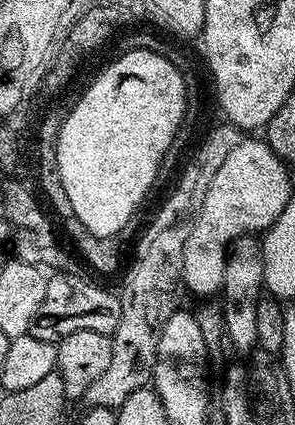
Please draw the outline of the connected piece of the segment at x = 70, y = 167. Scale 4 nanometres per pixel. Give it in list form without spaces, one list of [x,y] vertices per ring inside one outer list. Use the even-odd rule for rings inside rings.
[[[136,48],[128,54],[120,56],[116,62],[111,62],[95,79],[91,82],[91,87],[80,96],[75,102],[75,107],[66,112],[62,119],[62,126],[59,129],[59,138],[56,140],[56,160],[59,169],[59,179],[65,188],[65,196],[69,196],[69,204],[73,204],[75,222],[93,232],[93,236],[102,238],[114,238],[122,235],[123,229],[131,222],[131,217],[135,214],[135,209],[147,198],[147,193],[151,190],[151,185],[159,178],[159,165],[165,156],[166,149],[172,144],[177,134],[178,126],[182,122],[183,113],[186,111],[189,99],[189,91],[183,80],[182,73],[175,67],[171,58],[158,54],[155,48]]]

